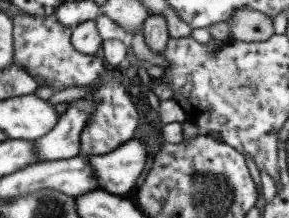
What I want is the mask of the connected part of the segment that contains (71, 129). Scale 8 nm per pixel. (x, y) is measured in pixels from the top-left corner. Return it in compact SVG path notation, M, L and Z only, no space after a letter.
M79 99L69 103L67 109L56 118L55 125L45 135L33 140L39 162L77 156L80 153L81 130L93 110L92 100Z

